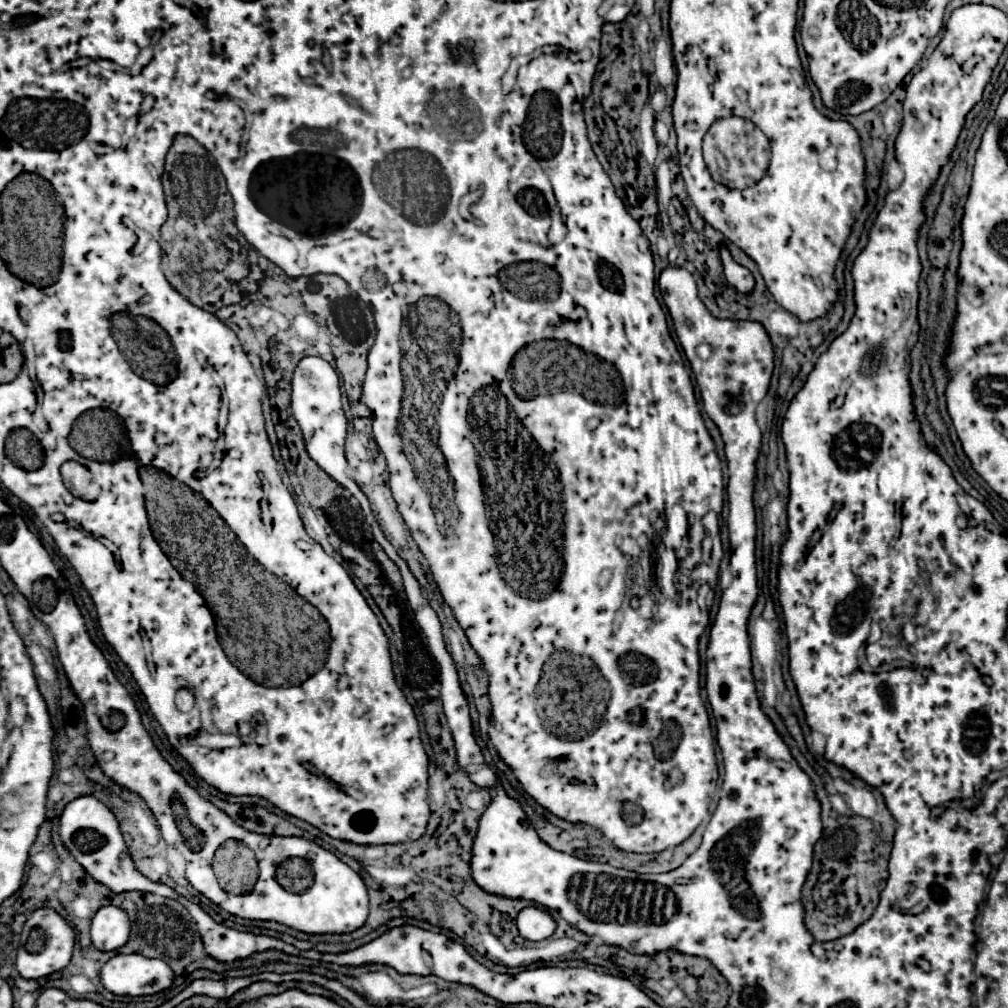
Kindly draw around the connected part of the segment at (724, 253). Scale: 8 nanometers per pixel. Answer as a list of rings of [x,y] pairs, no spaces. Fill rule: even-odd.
[[[721,247],[720,255],[723,263],[724,276],[729,285],[737,289],[740,293],[750,293],[755,287],[753,273],[751,273],[747,267],[739,265],[739,263],[731,257],[731,253],[726,247]]]

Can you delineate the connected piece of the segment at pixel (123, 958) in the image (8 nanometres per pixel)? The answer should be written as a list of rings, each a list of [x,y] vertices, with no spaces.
[[[117,953],[103,965],[101,983],[115,995],[153,995],[173,983],[173,971],[161,959]]]

